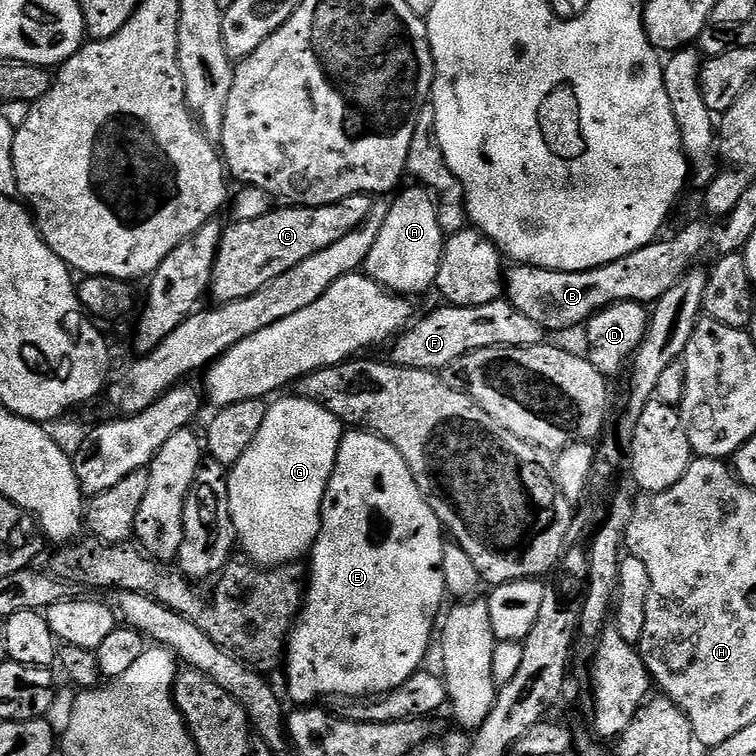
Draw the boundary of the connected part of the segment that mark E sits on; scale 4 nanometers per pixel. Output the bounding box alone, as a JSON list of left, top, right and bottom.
[286,430,446,706]

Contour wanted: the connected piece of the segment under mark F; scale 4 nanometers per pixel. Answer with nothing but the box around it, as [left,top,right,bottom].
[391,298,546,373]

